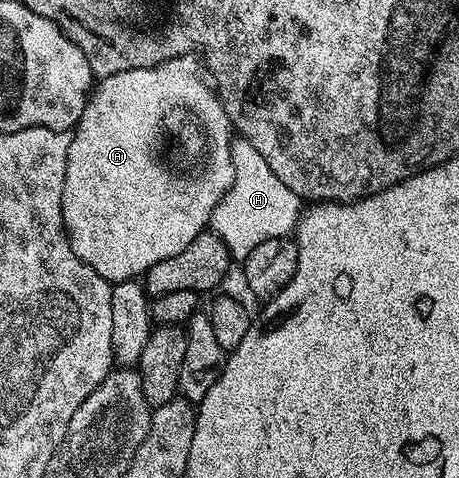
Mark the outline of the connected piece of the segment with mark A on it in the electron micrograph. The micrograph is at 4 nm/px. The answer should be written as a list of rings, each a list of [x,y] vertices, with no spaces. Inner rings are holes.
[[[189,53],[180,54],[179,57],[171,60],[168,58],[158,67],[127,69],[114,75],[104,76],[92,88],[89,99],[85,102],[81,119],[71,131],[73,140],[67,149],[67,173],[63,181],[63,205],[61,206],[65,229],[69,232],[69,244],[75,257],[91,265],[91,269],[95,269],[95,273],[99,273],[99,277],[103,277],[110,285],[144,276],[145,272],[151,269],[151,265],[159,265],[159,261],[167,261],[167,257],[175,257],[175,253],[183,253],[183,249],[187,249],[187,245],[191,245],[195,237],[206,234],[207,228],[213,222],[213,214],[219,201],[233,187],[237,164],[235,147],[233,151],[235,131],[230,124],[229,114],[221,104],[221,96],[203,74],[202,64]]]

